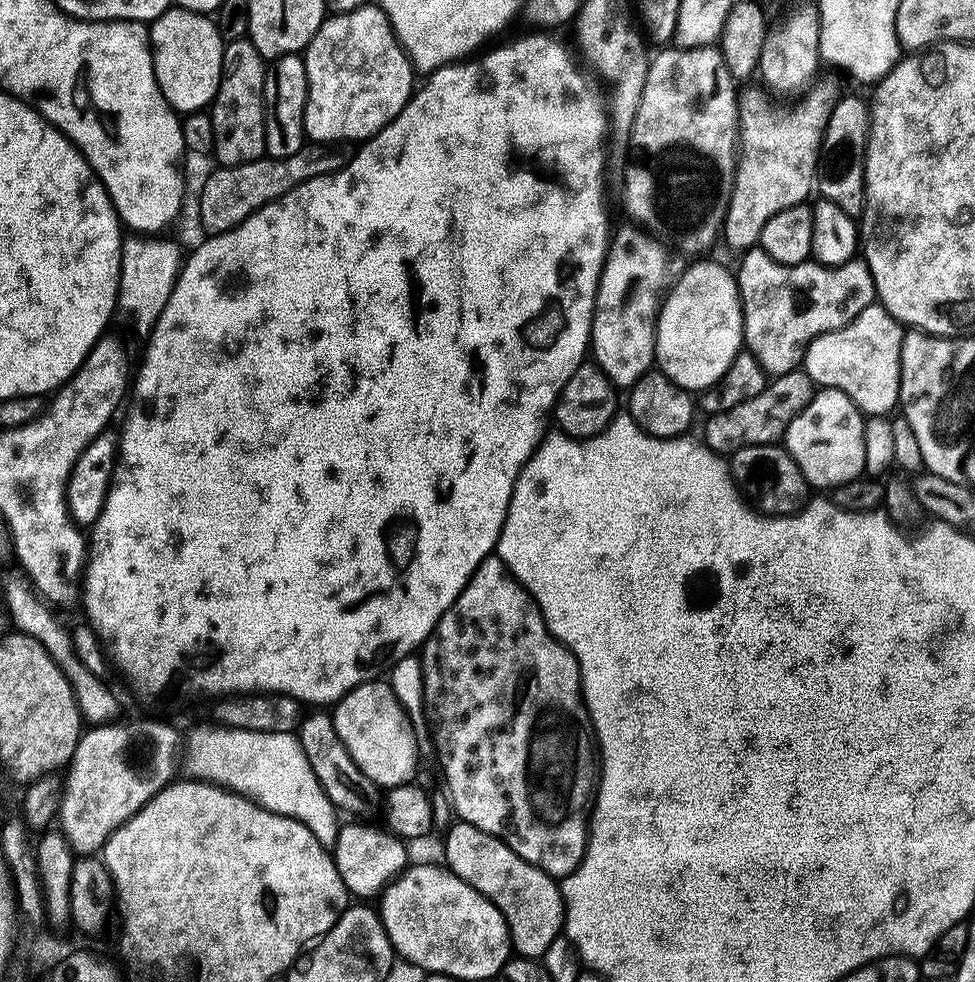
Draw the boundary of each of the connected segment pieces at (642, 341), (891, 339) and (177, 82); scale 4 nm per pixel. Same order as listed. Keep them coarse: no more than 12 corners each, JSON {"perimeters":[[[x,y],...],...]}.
{"perimeters":[[[615,229],[590,337],[620,390],[656,359],[661,241]],[[873,302],[808,345],[813,385],[865,417],[900,404],[905,329]],[[170,6],[150,24],[168,105],[207,109],[226,41],[200,12]]]}

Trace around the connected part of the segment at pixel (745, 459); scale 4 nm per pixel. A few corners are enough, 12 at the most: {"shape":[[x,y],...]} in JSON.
{"shape":[[750,444],[730,456],[733,480],[769,516],[810,499],[787,447]]}

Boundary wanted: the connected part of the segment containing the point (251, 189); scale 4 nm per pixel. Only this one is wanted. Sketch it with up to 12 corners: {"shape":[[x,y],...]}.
{"shape":[[344,142],[213,167],[198,193],[205,233],[229,232],[310,178],[348,165]]}

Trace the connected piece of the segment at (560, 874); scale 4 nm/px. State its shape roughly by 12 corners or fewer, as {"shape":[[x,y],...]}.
{"shape":[[499,555],[419,657],[465,824],[553,878],[588,845],[580,667]]}

